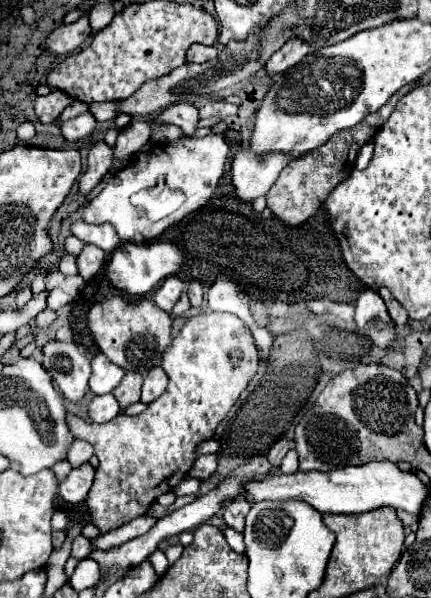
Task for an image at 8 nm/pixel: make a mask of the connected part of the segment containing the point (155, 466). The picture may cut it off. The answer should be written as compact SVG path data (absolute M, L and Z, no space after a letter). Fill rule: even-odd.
M200 313L192 317L180 333L174 337L172 345L164 351L162 355L162 369L170 377L170 383L166 391L148 405L146 411L142 411L136 417L130 417L126 413L116 415L116 419L96 425L96 423L86 423L76 415L68 413L68 423L72 427L72 435L76 439L88 441L96 449L96 457L100 461L100 467L96 471L96 479L92 485L92 491L86 497L86 506L92 523L100 529L100 533L108 533L112 529L122 527L124 523L146 515L150 505L168 491L174 491L174 487L188 475L192 469L198 453L196 447L202 441L208 441L214 437L216 427L220 421L228 415L232 405L238 401L240 393L248 387L250 379L256 375L258 369L258 353L254 339L248 331L248 327L236 319L230 313ZM238 349L242 351L242 359L238 365L232 363L230 353Z

